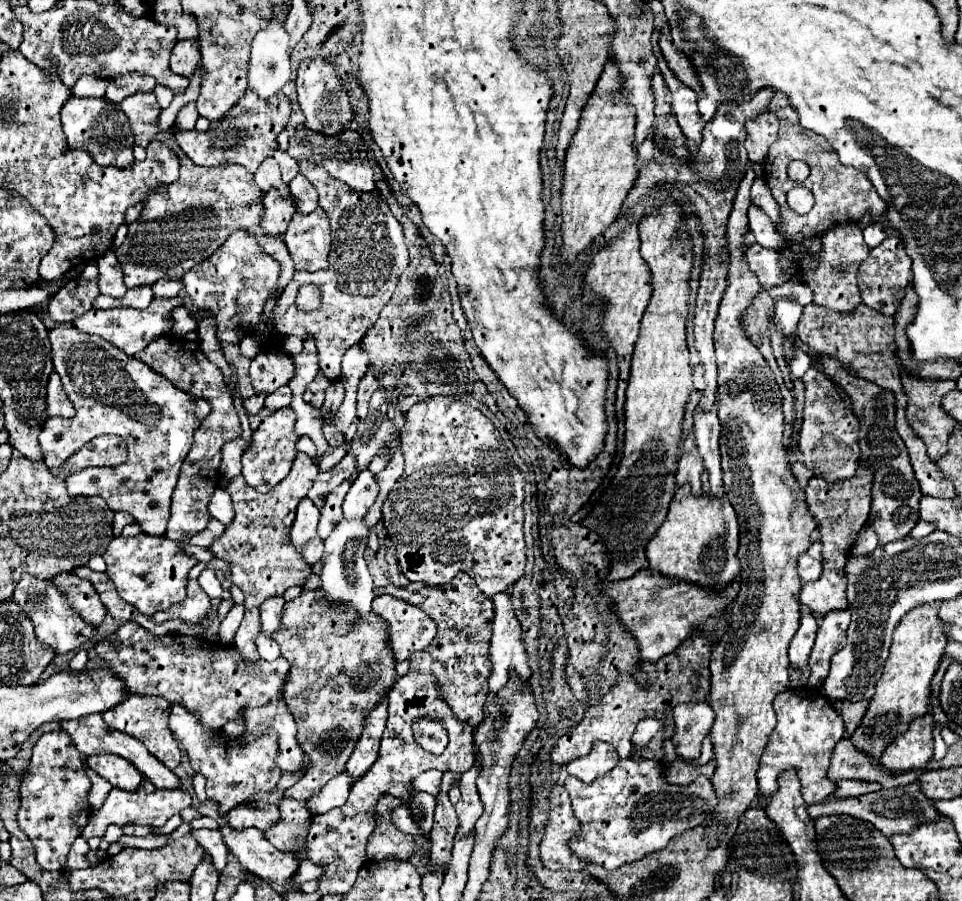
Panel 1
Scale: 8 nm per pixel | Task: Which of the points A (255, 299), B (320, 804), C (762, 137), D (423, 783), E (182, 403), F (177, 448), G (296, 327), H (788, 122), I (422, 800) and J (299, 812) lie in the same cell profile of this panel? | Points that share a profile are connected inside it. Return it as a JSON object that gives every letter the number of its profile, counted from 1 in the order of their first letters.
{"A":1,"B":2,"C":3,"D":4,"E":5,"F":5,"G":6,"H":7,"I":8,"J":9}

